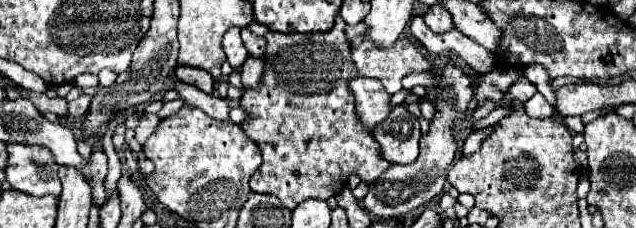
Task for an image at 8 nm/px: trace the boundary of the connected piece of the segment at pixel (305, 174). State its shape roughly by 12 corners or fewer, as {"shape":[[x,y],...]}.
{"shape":[[345,22],[267,32],[243,132],[289,210],[391,164],[357,122]]}

